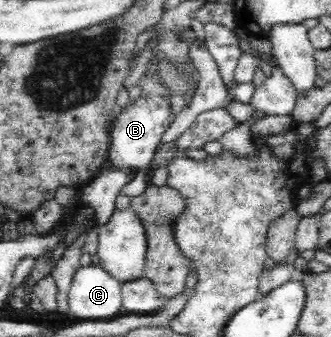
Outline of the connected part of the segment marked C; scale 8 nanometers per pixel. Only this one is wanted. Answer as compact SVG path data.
M99 264L79 267L68 291L68 314L78 320L111 319L122 310L122 285Z

